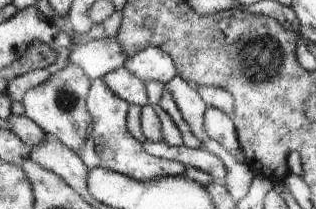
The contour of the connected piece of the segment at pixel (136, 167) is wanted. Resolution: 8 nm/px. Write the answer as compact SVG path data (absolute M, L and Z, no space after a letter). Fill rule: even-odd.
M102 78L90 79L86 106L91 114L92 127L85 145L78 153L84 165L106 168L138 181L146 181L155 177L183 175L185 165L151 156L141 146L141 143L130 135L126 127L129 103L112 93L111 89L108 89L108 86L102 81Z

